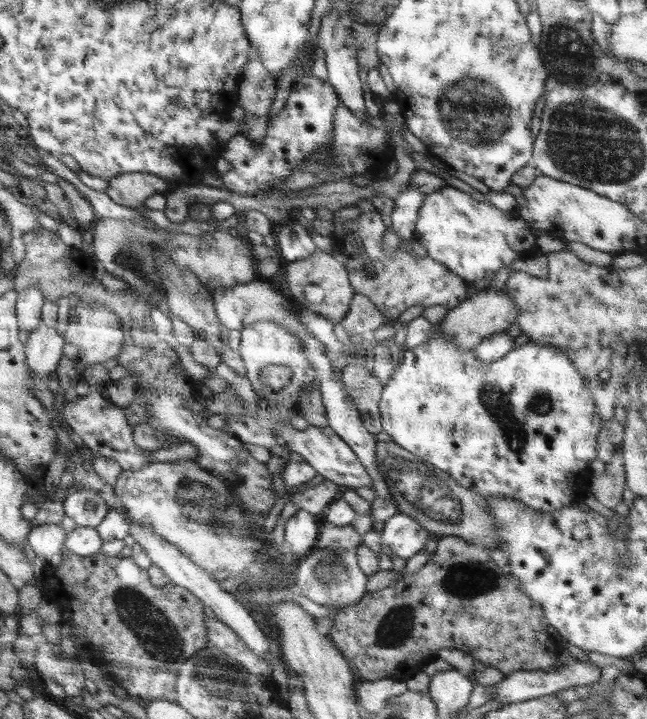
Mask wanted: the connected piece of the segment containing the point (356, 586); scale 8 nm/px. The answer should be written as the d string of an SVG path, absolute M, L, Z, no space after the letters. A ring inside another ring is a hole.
M332 546L324 550L312 551L298 561L298 567L294 568L295 585L300 588L302 594L312 602L331 609L346 609L360 602L368 592L366 575L362 573L356 558L356 549L336 549Z

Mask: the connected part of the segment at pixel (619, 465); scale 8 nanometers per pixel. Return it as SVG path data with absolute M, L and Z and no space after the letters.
M623 445L615 450L615 455L605 464L603 474L593 476L589 481L591 493L610 509L622 502L625 489L625 466L623 461Z

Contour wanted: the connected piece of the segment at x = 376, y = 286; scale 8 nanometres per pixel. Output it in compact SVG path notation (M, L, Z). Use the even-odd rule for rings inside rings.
M360 202L352 220L344 223L343 228L336 229L332 238L340 249L340 259L349 272L353 291L365 294L388 320L394 320L388 326L397 326L398 316L414 304L425 307L441 304L452 309L472 294L463 278L433 258L413 257L400 249L393 254L385 254L382 239L386 229L381 214L374 212L374 206L370 202Z

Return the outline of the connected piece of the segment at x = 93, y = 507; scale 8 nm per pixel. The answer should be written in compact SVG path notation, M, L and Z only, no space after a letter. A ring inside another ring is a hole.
M88 487L69 494L63 506L65 515L80 527L96 528L109 511L107 502L98 491Z

